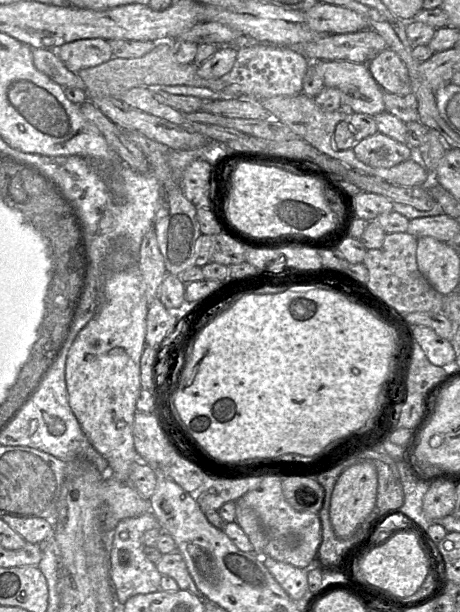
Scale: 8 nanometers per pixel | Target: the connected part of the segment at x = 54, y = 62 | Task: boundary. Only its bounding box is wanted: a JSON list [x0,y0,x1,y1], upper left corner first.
[32,48,86,92]

